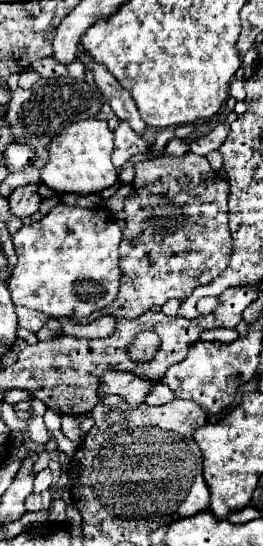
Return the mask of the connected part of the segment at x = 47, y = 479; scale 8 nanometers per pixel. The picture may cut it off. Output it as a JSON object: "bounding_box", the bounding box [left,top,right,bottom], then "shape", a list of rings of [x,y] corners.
{"bounding_box":[35,469,51,493],"shape":[[[43,469],[35,477],[35,491],[41,493],[43,489],[49,489],[49,487],[51,487],[51,469]]]}

